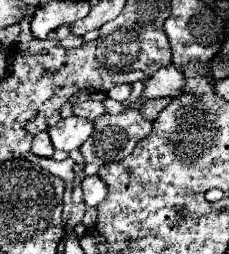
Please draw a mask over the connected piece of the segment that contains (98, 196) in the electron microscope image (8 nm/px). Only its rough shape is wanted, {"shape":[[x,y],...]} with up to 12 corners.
{"shape":[[98,176],[82,180],[86,206],[98,206],[108,188]]}

